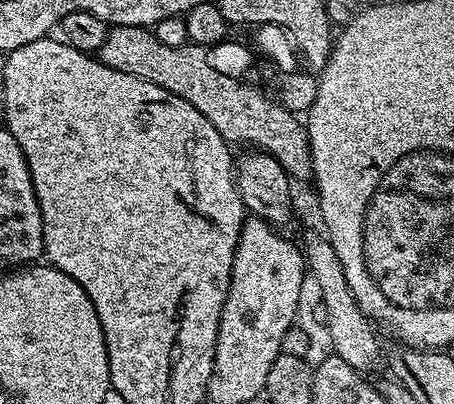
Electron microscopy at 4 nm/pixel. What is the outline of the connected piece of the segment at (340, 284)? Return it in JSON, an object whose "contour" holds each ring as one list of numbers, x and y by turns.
{"contour":[[311,235,303,243,306,270,318,280,322,297,324,328,331,337,334,356,343,359,345,363,355,367,357,372,374,375,386,370,387,361,381,353,379,341,373,331,374,326,365,313,362,312,354,299,350,285,347,283,345,269,342,267,335,249,331,247,328,238]]}

